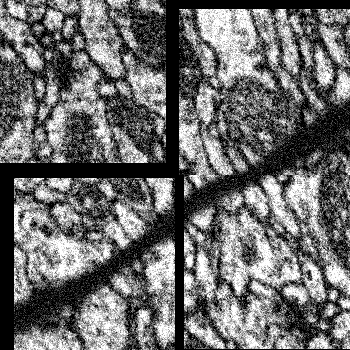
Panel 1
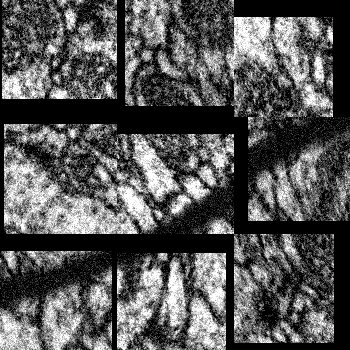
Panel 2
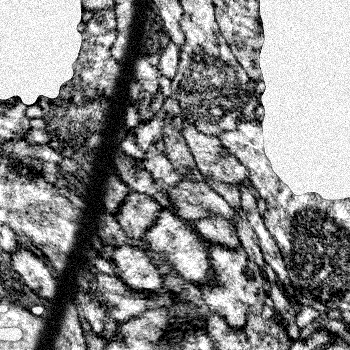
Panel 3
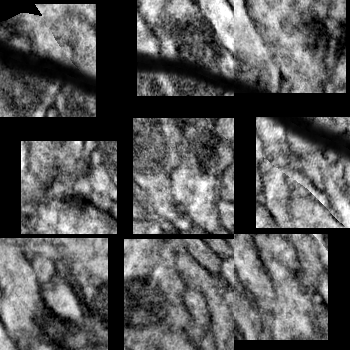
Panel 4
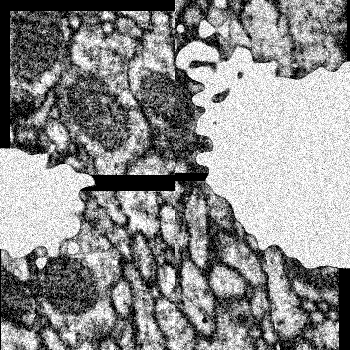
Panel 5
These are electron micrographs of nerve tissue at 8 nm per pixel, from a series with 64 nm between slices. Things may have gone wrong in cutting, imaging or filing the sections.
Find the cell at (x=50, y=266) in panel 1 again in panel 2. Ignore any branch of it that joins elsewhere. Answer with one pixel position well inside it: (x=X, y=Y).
(x=33, y=200)

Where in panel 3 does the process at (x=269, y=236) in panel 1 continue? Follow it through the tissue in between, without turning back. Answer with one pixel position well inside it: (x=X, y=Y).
(x=243, y=283)

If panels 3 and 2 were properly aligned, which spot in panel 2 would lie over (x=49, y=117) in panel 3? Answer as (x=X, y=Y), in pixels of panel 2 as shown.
(x=65, y=76)

